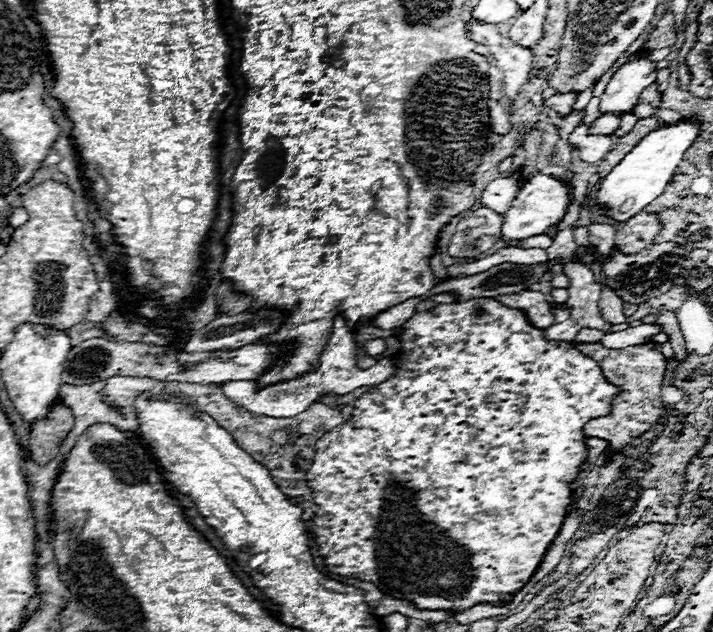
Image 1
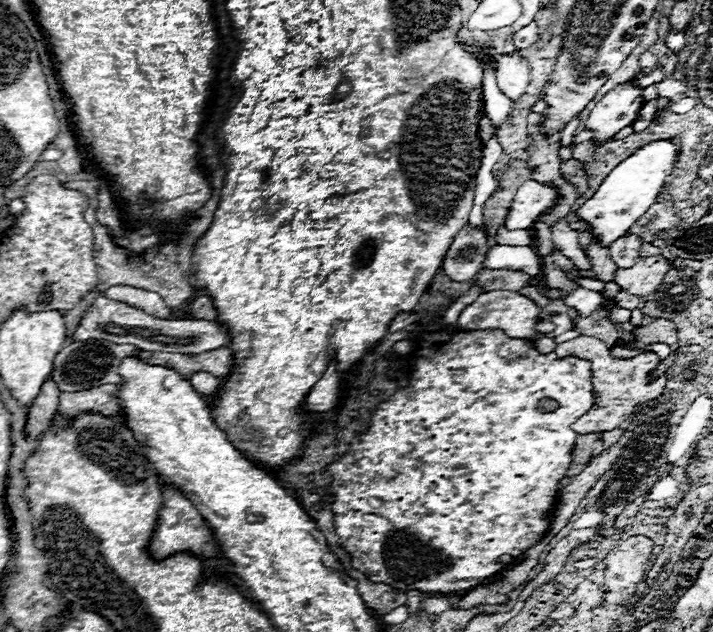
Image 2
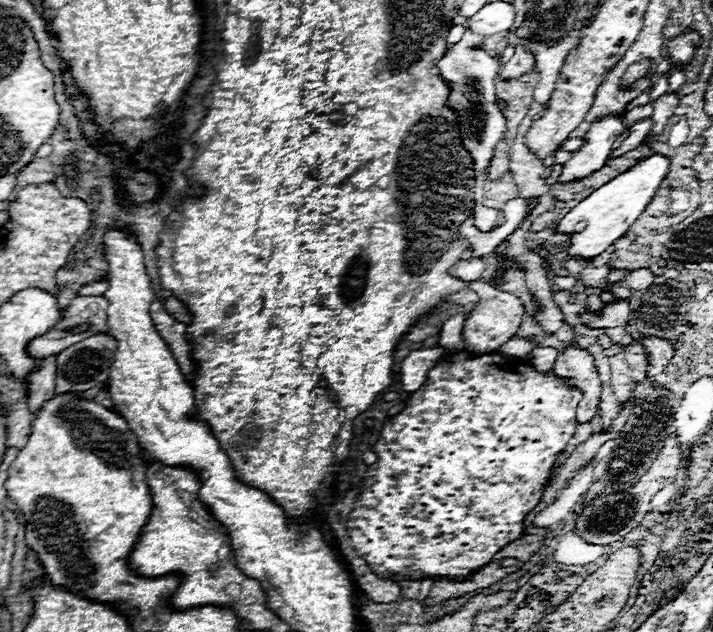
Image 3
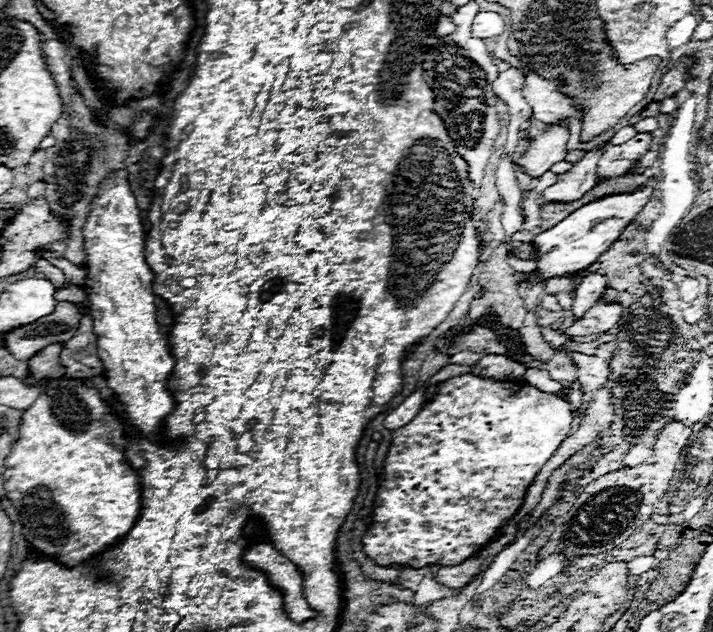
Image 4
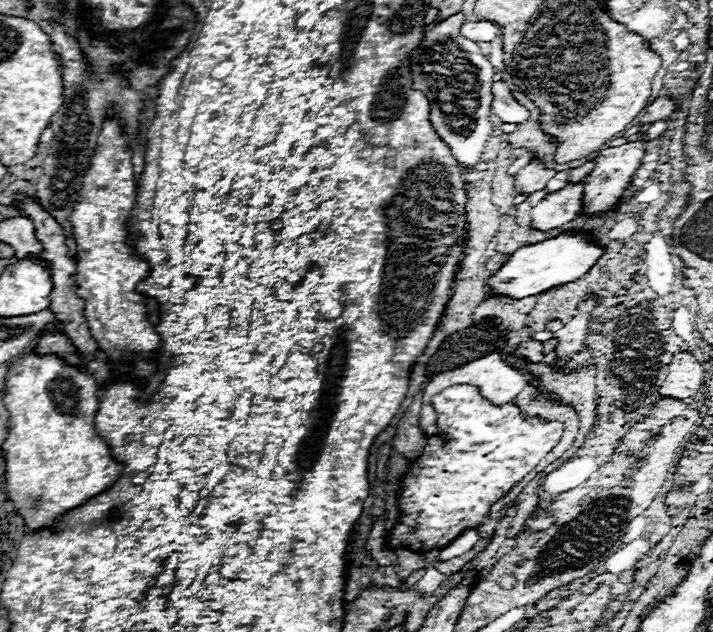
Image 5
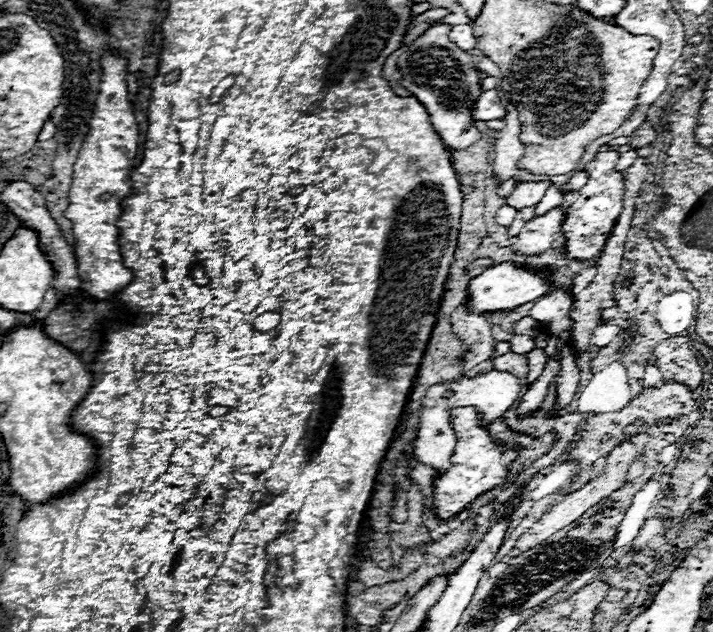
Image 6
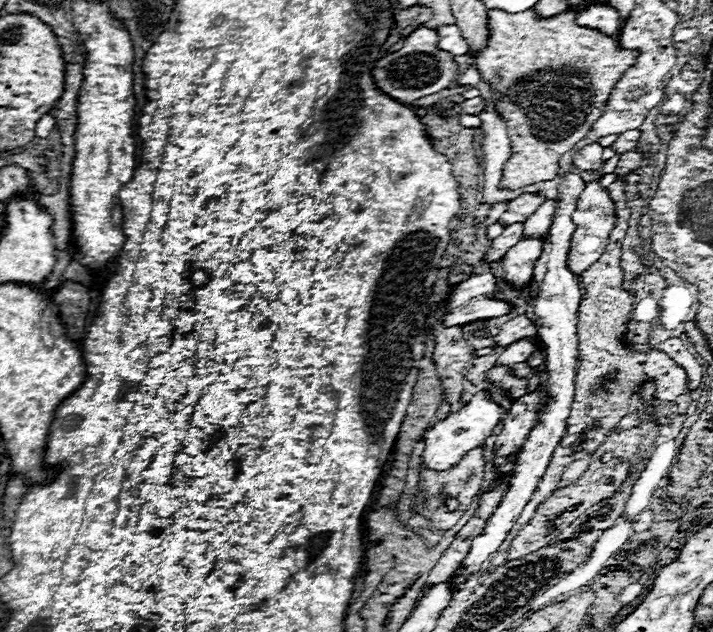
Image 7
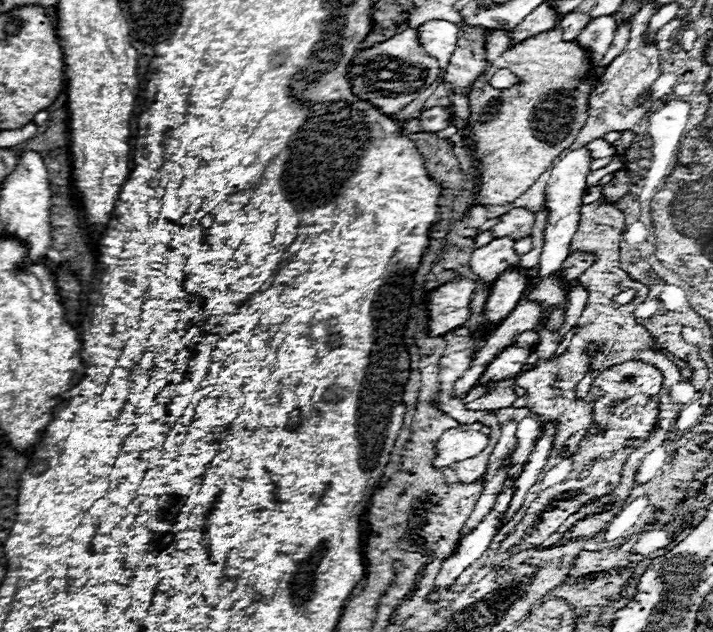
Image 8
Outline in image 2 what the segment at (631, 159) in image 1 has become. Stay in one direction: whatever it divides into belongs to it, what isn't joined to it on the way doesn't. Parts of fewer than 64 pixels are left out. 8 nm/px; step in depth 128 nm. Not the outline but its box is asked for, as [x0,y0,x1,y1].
[576,140,678,246]

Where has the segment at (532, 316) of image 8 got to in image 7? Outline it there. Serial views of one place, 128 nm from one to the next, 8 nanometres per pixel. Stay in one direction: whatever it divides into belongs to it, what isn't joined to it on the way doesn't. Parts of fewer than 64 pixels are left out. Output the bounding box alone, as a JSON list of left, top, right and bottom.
[496,314,536,346]

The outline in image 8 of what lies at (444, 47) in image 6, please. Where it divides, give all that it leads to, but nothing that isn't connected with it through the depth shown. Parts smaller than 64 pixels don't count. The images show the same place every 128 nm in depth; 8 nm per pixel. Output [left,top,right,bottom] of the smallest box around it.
[350,28,438,114]

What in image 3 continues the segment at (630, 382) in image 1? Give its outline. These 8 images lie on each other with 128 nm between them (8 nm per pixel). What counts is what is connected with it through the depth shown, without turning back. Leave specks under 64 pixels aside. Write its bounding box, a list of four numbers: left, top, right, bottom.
[554,346,602,424]

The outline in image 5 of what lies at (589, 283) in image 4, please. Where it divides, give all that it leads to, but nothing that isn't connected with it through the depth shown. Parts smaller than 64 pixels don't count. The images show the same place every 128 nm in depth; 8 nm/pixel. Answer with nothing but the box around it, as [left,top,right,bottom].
[554,296,598,362]

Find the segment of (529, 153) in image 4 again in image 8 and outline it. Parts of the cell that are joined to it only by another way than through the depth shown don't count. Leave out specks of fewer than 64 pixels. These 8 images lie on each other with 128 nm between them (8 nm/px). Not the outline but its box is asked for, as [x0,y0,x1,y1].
[492,208,536,240]

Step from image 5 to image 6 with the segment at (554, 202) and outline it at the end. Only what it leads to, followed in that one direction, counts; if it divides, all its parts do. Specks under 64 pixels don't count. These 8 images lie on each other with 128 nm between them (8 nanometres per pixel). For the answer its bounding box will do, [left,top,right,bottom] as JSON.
[514,206,564,254]

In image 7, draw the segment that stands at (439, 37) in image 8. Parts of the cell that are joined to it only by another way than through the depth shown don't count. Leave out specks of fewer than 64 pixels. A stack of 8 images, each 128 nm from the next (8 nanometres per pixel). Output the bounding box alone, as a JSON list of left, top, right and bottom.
[436,24,470,56]

